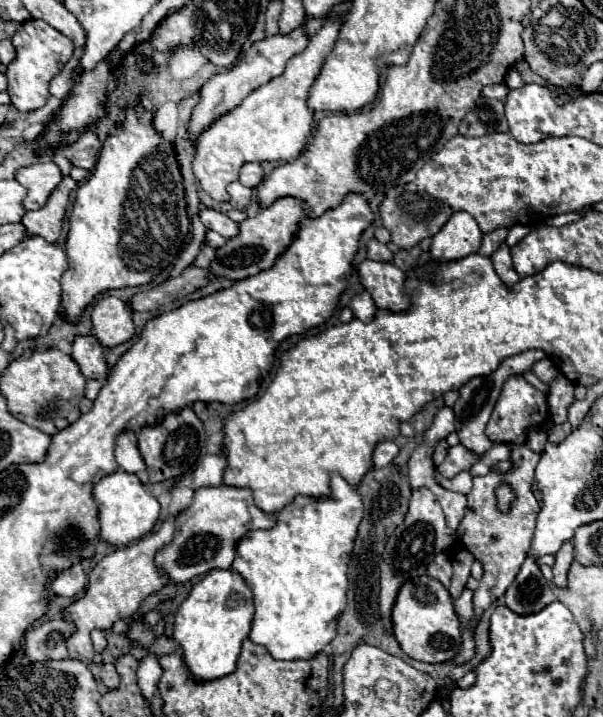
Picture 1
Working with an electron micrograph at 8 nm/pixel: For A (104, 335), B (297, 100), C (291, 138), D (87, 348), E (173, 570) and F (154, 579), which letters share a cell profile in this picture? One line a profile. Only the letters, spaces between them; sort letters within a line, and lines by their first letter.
A
B C
D
E
F

